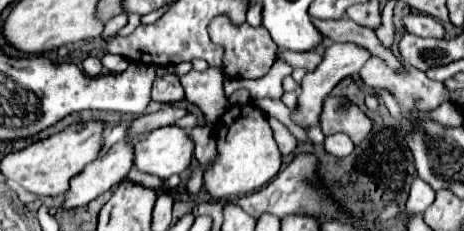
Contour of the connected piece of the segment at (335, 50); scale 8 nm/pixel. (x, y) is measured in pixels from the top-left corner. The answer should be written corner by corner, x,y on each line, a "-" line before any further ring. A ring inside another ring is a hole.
351,42
327,46
325,52
323,52
323,62
321,62
313,72
309,72
309,74
301,80
299,108
297,108
297,112
293,112
293,122
299,124
301,128
317,126
317,124
319,124
319,114
321,114
321,108
323,108
323,100
327,98
327,94
335,88
335,84
337,84
339,80
347,78
349,74
357,74
369,58
371,58
371,52
369,52
367,48
355,46
355,44
351,44

